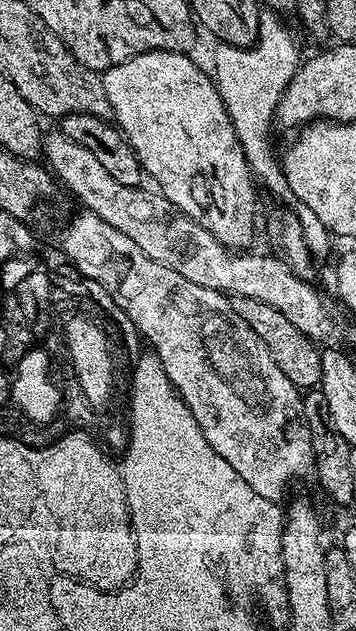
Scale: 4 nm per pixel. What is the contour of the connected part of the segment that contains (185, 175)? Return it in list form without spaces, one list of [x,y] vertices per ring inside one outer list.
[[[168,49],[140,53],[104,70],[101,82],[113,108],[112,120],[131,143],[148,180],[150,177],[157,181],[159,192],[176,209],[211,231],[219,243],[241,251],[252,246],[249,244],[253,241],[253,220],[257,217],[255,180],[237,141],[227,107],[214,85],[214,78],[185,55]]]

